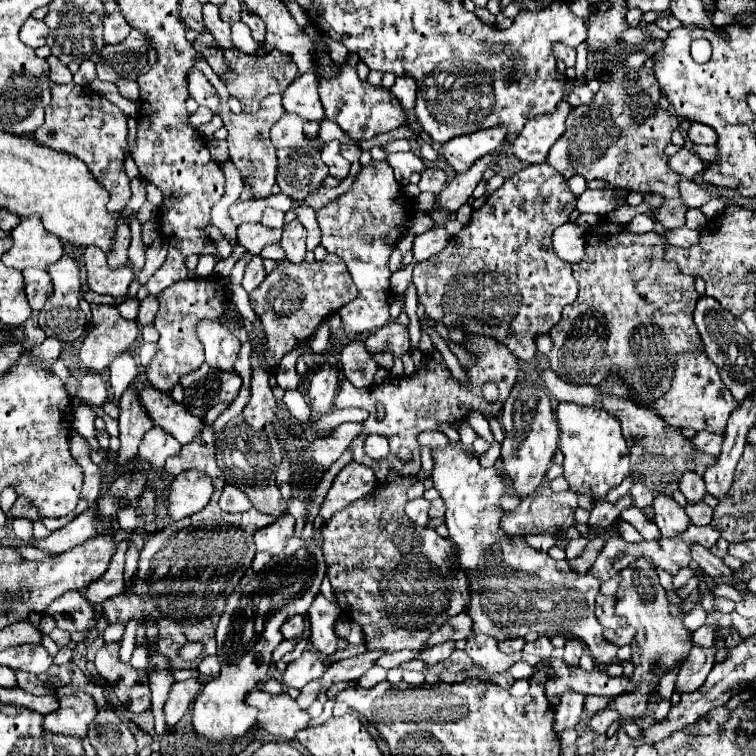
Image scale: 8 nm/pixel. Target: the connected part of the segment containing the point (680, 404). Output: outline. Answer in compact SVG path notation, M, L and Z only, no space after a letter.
M692 353L680 357L680 363L676 365L676 383L672 383L668 395L664 395L656 405L652 405L652 411L660 413L660 417L666 423L672 423L676 427L688 427L694 431L710 431L722 435L726 431L726 423L730 413L734 411L734 405L736 401L732 399L732 395L728 395L724 383L720 383L716 365L710 363L706 355Z

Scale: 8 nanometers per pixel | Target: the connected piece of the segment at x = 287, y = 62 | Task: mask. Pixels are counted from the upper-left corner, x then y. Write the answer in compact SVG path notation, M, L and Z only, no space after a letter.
M222 49L222 51L224 51L224 61L228 65L228 71L224 73L222 81L230 97L236 97L246 113L256 113L260 109L262 99L266 99L272 93L284 93L284 89L298 77L292 59L288 59L288 55L280 55L280 51L270 51L264 57L246 55L240 49Z

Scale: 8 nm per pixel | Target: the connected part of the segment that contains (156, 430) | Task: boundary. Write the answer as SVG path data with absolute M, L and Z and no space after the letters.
M152 427L152 431L148 431L148 435L142 439L138 457L142 461L146 461L154 471L158 471L164 467L164 461L168 457L178 455L180 449L182 449L182 445L176 443L176 439L172 439L172 435L168 435L166 431L160 431L160 427Z

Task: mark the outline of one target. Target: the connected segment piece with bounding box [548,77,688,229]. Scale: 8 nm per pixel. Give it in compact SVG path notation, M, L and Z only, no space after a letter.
M632 79L630 85L610 81L600 85L590 105L574 107L566 119L566 131L556 141L548 155L548 163L560 171L566 179L582 175L586 181L600 179L612 189L660 193L664 205L652 209L652 219L662 227L676 229L686 225L688 207L680 199L680 177L668 167L668 155L664 155L670 135L678 129L678 117L658 107L660 87L656 79Z

